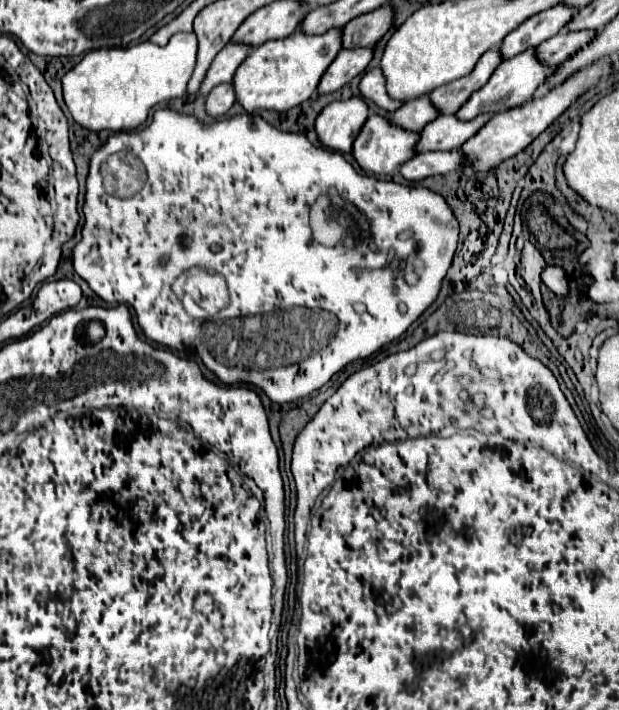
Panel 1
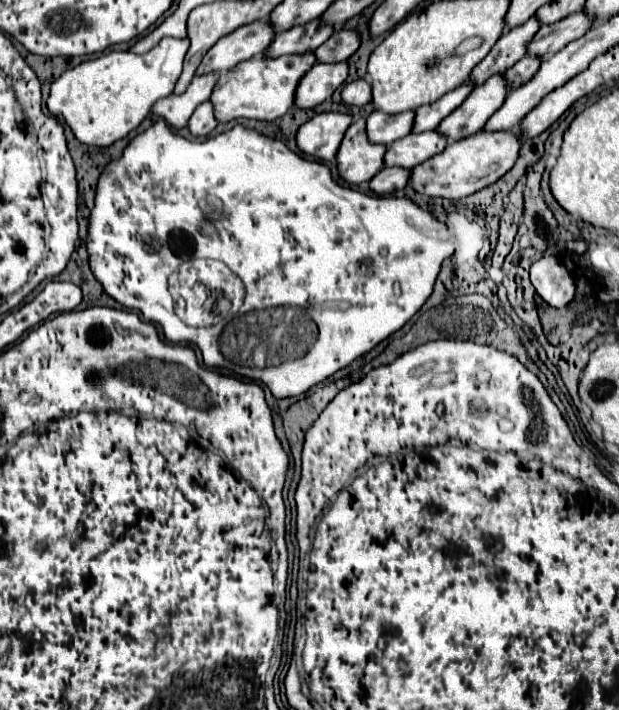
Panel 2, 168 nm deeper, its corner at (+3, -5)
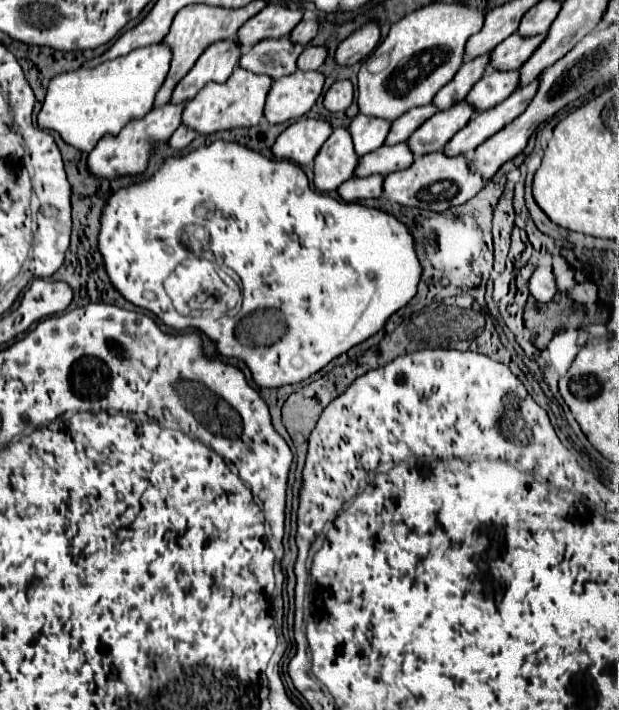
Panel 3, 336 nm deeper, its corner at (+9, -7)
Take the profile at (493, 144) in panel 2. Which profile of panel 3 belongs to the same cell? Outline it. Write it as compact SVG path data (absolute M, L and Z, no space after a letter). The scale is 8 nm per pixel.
M430 153L426 157L416 157L408 169L386 175L382 187L384 197L392 203L444 213L448 207L456 207L472 199L484 183L472 169L468 169L468 159L464 155L446 157L444 153Z

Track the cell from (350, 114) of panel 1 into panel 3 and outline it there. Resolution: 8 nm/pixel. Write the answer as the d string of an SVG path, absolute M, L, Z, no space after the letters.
M300 119L286 127L276 143L272 145L272 155L276 159L286 159L296 165L312 167L316 153L330 137L332 127L320 119Z

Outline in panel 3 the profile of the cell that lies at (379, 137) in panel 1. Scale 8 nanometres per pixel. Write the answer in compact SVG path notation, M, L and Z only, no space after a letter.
M342 127L334 129L314 159L314 187L320 193L338 189L338 183L352 177L356 161L350 133Z

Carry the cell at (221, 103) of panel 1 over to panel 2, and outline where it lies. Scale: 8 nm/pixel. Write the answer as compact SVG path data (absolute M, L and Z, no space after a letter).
M204 101L204 103L200 103L200 105L196 107L196 111L192 113L190 123L188 123L188 129L190 129L192 135L204 137L204 135L208 135L216 125L218 125L218 121L216 121L216 115L214 115L212 103L210 103L210 101Z

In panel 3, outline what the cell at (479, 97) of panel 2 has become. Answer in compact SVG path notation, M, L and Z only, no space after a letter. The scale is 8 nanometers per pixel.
M460 101L458 105L452 105L446 111L434 113L428 121L424 121L406 139L406 145L410 147L414 157L440 151L452 139L452 135L456 135L470 121L470 117L472 117L470 105Z

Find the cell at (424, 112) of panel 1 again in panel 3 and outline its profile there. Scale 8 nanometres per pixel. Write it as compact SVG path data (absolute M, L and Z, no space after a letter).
M356 115L356 119L350 123L350 135L354 143L354 151L362 157L370 153L372 149L378 149L384 145L386 133L390 131L390 121L382 121L380 117L366 117Z

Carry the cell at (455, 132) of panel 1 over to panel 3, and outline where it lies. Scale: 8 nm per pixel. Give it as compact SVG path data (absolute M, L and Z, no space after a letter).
M382 145L380 149L366 153L358 159L358 165L354 169L354 177L368 177L368 175L388 175L400 169L410 167L414 161L414 155L410 153L408 145Z

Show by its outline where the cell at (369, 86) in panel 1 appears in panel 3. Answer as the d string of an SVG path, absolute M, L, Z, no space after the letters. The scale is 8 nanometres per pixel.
M336 81L324 95L324 107L328 111L346 111L354 99L354 87L350 81Z

